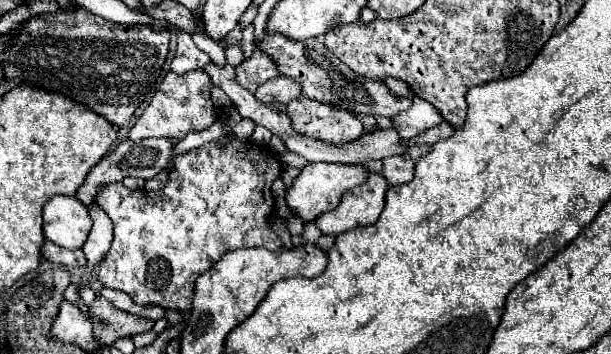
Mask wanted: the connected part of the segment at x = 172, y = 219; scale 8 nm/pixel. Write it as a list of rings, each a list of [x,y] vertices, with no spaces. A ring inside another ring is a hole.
[[[224,135],[176,155],[168,171],[168,185],[160,191],[130,191],[122,181],[104,185],[96,203],[110,215],[114,239],[98,267],[98,281],[128,293],[140,305],[154,303],[190,313],[196,277],[220,261],[226,251],[238,247],[282,249],[282,241],[270,225],[274,211],[270,185],[284,171],[286,165],[268,145]]]

